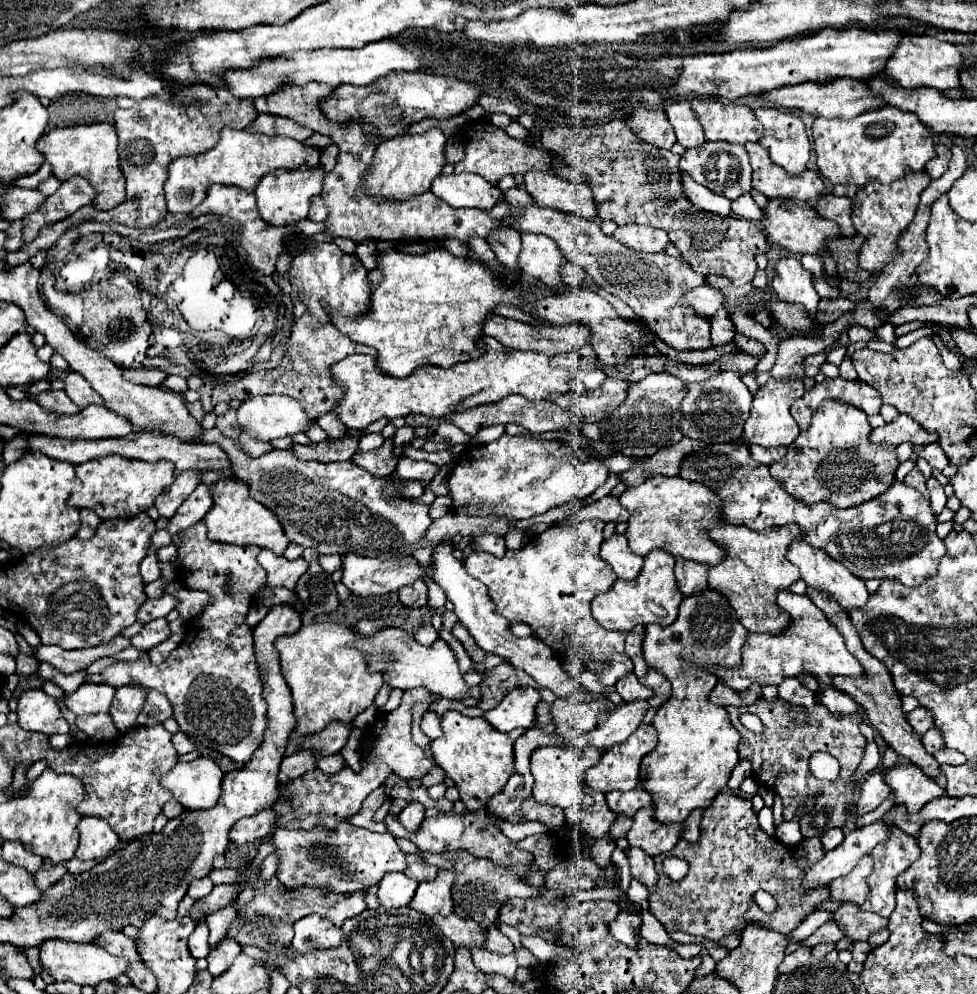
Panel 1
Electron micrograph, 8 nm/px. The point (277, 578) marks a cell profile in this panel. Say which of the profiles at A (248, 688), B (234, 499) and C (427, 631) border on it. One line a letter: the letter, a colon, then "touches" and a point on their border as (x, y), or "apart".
A: touches (262, 566)
B: touches (272, 550)
C: apart

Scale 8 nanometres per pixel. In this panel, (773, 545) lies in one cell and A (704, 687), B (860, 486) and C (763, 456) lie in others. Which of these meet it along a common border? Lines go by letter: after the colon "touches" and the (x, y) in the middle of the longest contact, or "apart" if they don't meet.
A: touches (730, 607)
B: apart
C: apart

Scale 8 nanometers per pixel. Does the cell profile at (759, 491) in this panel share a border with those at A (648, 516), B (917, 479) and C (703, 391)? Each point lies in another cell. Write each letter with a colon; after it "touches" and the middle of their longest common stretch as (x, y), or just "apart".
A: touches (709, 490)
B: touches (916, 489)
C: touches (718, 441)

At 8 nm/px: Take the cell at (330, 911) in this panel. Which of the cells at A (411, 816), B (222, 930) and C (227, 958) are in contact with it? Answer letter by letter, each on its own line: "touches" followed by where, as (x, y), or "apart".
A: apart
B: touches (235, 908)
C: touches (237, 941)

